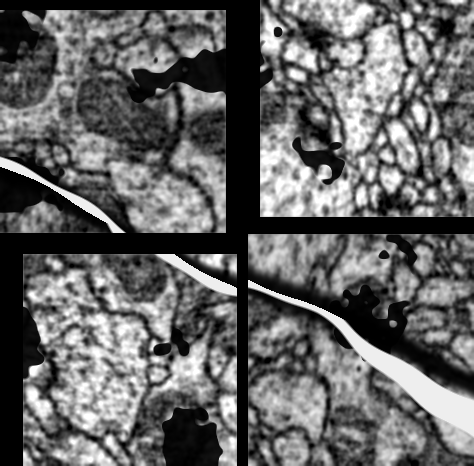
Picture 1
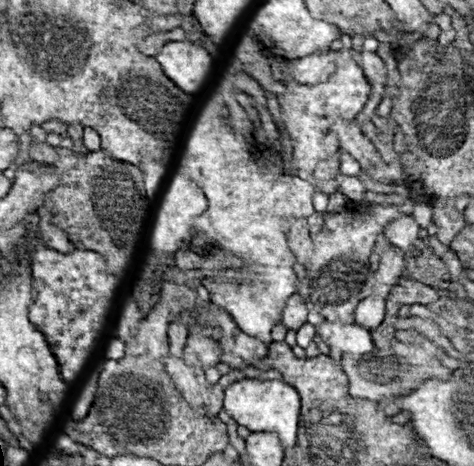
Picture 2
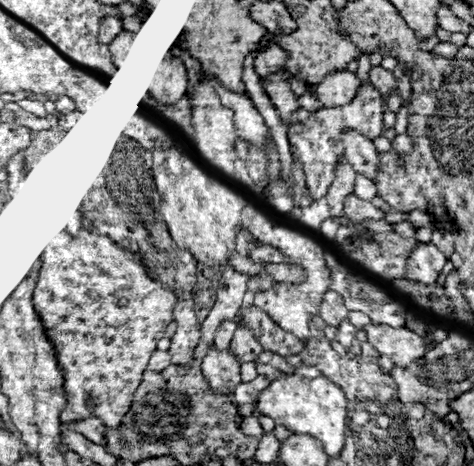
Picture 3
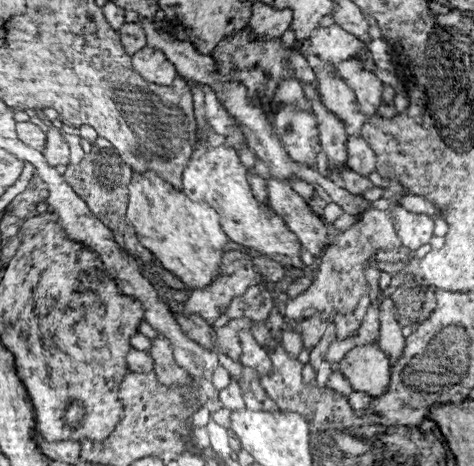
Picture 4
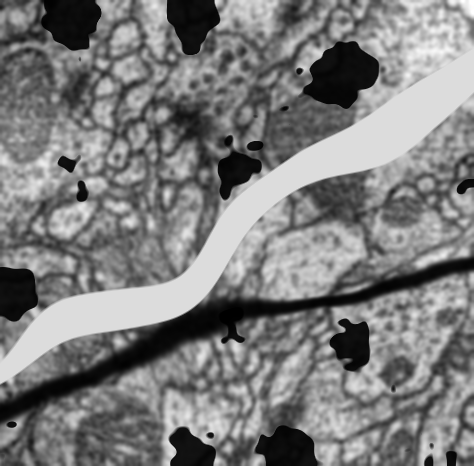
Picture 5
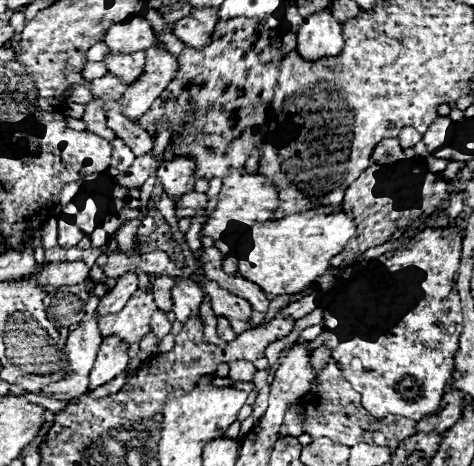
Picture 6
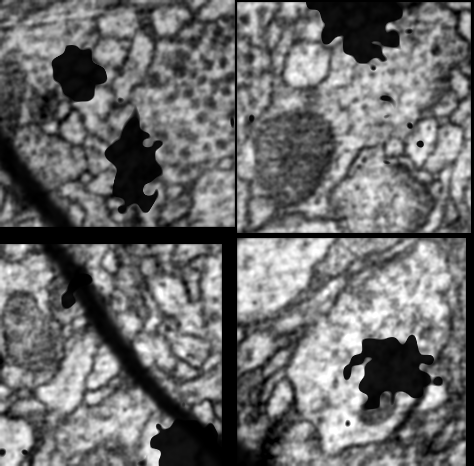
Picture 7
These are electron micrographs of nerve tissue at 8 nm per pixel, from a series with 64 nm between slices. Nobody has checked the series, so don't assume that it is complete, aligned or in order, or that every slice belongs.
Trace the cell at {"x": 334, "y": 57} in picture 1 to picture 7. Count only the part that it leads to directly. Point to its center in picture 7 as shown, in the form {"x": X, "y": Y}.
{"x": 113, "y": 53}

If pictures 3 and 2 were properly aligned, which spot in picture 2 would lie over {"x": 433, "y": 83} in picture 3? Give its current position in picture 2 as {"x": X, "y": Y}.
{"x": 417, "y": 64}

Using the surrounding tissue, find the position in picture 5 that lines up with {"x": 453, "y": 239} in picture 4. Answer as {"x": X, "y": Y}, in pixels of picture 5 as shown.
{"x": 21, "y": 233}

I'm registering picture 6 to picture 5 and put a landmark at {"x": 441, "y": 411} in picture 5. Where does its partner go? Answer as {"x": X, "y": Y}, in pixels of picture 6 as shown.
{"x": 454, "y": 439}

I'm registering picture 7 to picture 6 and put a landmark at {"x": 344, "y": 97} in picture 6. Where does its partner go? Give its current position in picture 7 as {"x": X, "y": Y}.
{"x": 328, "y": 113}

